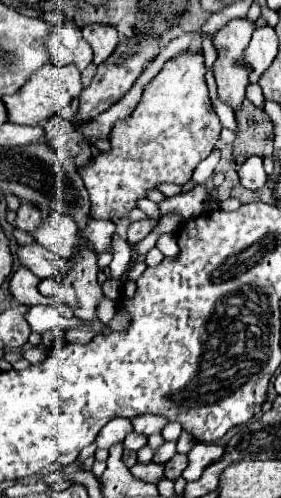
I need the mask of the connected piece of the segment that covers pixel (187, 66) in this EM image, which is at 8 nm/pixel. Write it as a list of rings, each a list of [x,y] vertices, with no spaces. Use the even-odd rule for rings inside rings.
[[[185,50],[165,62],[163,70],[145,86],[143,96],[125,122],[117,122],[111,132],[111,152],[101,152],[87,168],[79,168],[91,194],[93,218],[121,218],[137,206],[145,190],[159,182],[185,184],[195,166],[205,160],[221,132],[221,122],[209,112],[209,92],[205,82],[203,52]]]

